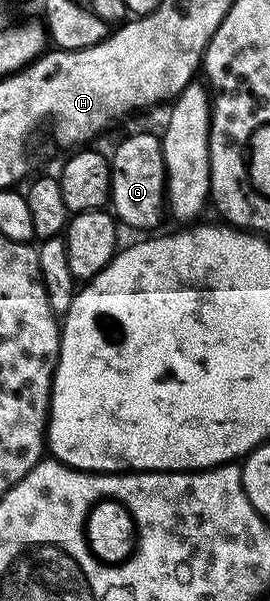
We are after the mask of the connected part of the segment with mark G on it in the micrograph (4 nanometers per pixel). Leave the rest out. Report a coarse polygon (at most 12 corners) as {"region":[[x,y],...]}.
{"region":[[161,136],[111,152],[110,211],[148,233],[166,219]]}

